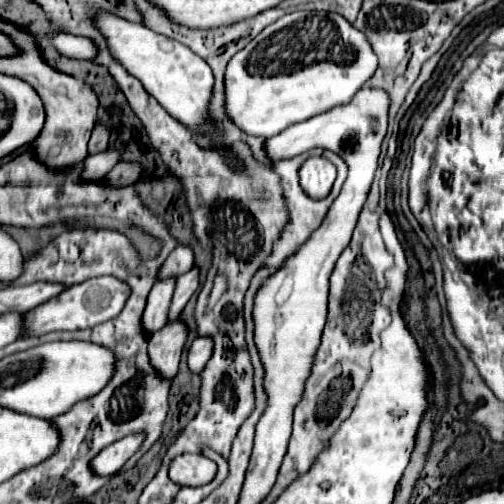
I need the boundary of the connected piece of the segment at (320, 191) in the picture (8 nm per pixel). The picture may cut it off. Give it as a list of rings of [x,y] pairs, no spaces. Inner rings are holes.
[[[309,157],[299,169],[301,187],[309,197],[323,199],[335,181],[335,165],[325,157]]]

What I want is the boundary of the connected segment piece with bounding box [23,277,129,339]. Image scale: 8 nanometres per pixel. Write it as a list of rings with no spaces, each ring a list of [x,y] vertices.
[[[97,277],[89,279],[85,283],[67,287],[57,297],[45,301],[43,305],[37,305],[35,309],[29,309],[23,315],[23,327],[25,327],[25,339],[27,337],[43,337],[53,331],[77,331],[77,329],[89,329],[95,327],[111,317],[117,317],[127,301],[127,285],[115,277]]]

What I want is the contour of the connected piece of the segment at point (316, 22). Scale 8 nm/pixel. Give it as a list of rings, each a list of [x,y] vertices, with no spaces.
[[[293,11],[267,25],[227,63],[225,113],[247,135],[267,139],[281,133],[289,125],[307,121],[333,107],[347,105],[363,83],[375,73],[375,69],[377,57],[371,53],[371,45],[367,45],[363,33],[359,33],[343,17],[329,11]]]

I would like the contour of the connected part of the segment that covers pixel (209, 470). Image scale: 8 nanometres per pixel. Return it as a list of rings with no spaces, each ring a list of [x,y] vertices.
[[[183,453],[171,459],[169,463],[169,479],[177,485],[199,487],[215,477],[215,463],[199,453]]]

